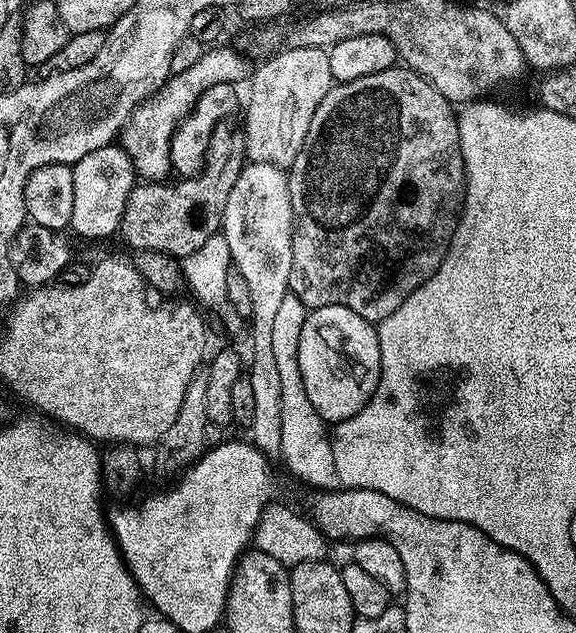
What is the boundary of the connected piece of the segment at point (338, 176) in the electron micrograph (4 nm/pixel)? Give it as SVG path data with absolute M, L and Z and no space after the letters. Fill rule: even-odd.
M406 66L381 70L381 74L368 74L353 82L336 83L329 94L321 98L321 106L317 106L317 114L313 114L313 122L309 122L309 134L305 134L301 154L297 154L297 158L291 163L287 176L294 220L293 260L288 282L290 295L296 296L308 310L321 306L345 306L353 310L353 314L361 314L361 318L366 320L384 320L389 318L389 314L393 314L393 310L397 310L397 306L401 306L401 302L405 302L405 298L409 298L409 294L417 291L438 268L442 268L443 259L459 225L459 217L463 215L467 171L461 152L456 109L424 76L418 76L412 68Z

